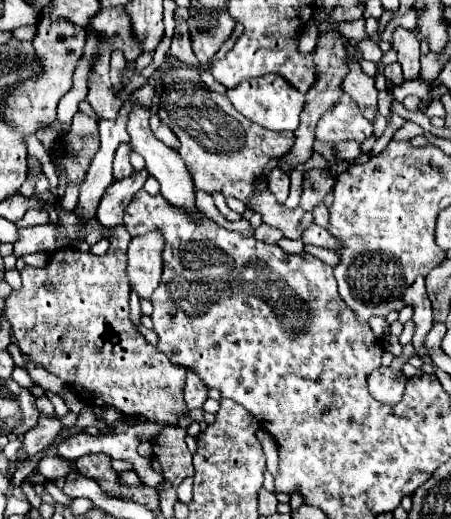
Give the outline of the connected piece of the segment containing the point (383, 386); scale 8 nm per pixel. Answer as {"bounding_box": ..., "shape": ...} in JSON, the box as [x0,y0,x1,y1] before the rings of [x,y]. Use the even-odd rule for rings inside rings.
{"bounding_box":[368,368,406,404],"shape":[[[378,368],[368,376],[368,392],[372,398],[384,402],[384,404],[396,404],[400,402],[404,394],[406,378],[402,378],[400,372],[394,372],[390,368]]]}

